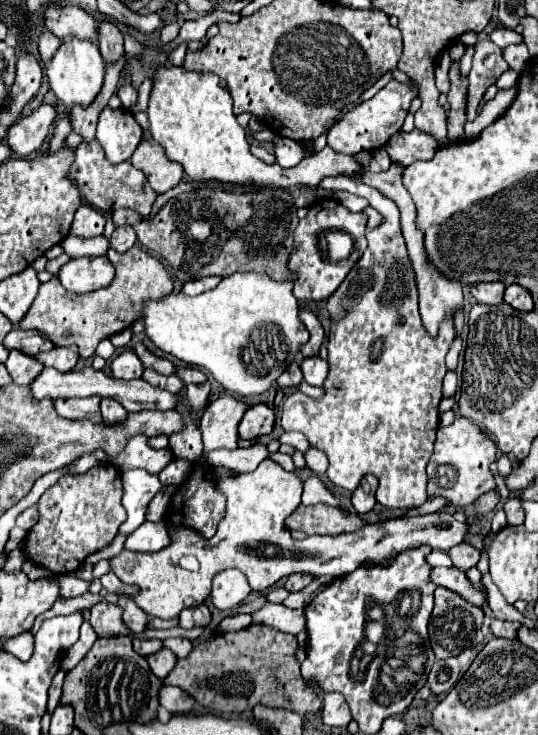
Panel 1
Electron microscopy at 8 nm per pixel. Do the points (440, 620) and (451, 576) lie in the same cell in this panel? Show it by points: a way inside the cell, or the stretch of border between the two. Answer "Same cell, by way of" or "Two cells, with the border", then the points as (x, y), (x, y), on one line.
Two cells, with the border (436, 586), (446, 587), (453, 591), (453, 593), (460, 595), (471, 605), (483, 608)

